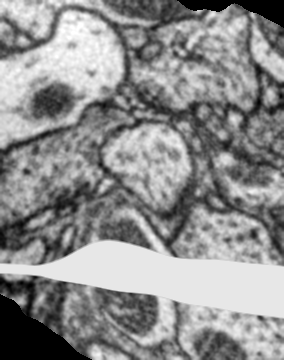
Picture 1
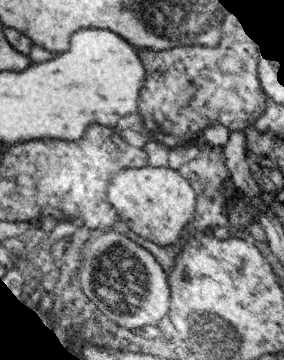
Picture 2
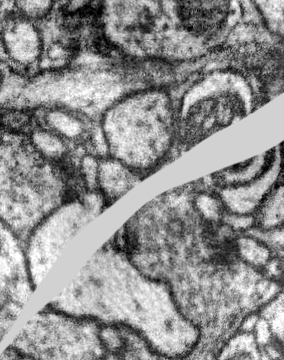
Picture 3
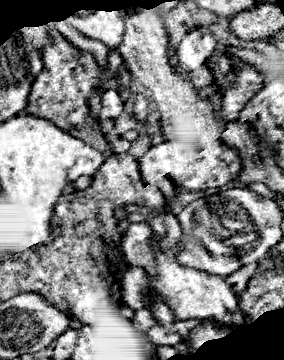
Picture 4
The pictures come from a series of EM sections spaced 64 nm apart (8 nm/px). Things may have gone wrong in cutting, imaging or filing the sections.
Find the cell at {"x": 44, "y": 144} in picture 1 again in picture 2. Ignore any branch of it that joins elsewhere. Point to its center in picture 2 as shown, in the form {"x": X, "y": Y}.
{"x": 23, "y": 182}

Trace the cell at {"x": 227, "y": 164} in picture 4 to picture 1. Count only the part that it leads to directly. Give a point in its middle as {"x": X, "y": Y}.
{"x": 153, "y": 161}

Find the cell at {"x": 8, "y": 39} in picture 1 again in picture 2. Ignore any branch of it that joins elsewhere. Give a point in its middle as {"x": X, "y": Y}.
{"x": 22, "y": 43}

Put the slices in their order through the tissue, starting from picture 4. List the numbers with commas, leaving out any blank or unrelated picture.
4, 3, 2, 1

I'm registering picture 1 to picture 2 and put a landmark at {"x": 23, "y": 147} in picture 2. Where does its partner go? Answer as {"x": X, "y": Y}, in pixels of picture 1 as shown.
{"x": 22, "y": 143}

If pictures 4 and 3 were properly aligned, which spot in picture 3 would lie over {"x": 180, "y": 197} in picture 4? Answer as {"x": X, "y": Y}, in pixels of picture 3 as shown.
{"x": 166, "y": 154}

